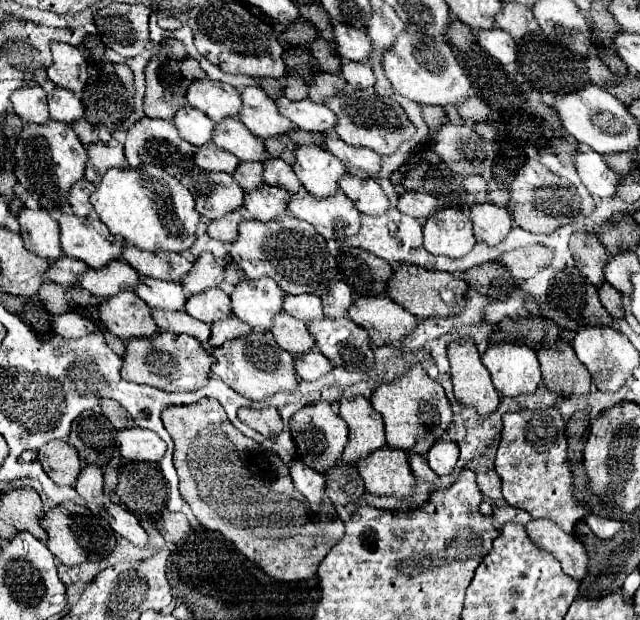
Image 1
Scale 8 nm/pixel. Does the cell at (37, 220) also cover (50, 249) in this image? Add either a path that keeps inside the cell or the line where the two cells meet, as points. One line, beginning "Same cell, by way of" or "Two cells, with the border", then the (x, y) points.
Same cell, by way of (38, 237)

